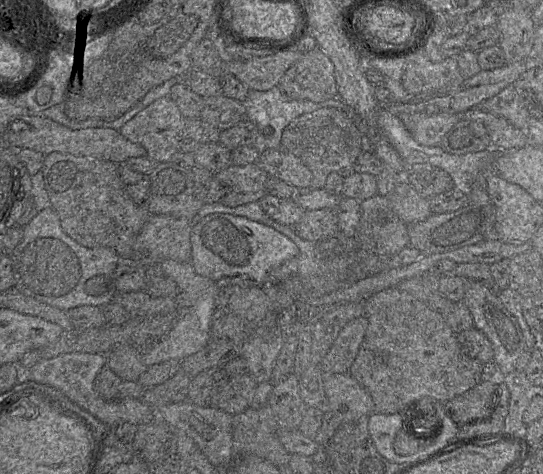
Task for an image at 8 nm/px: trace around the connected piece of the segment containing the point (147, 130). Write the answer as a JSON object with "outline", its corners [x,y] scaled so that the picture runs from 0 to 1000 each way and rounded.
{"outline":[[[297,205],[234,255],[219,278],[238,297],[256,304],[271,319],[271,329],[285,342],[311,342],[315,329],[328,314],[328,304],[337,291],[341,249],[324,217],[311,205]]]}

